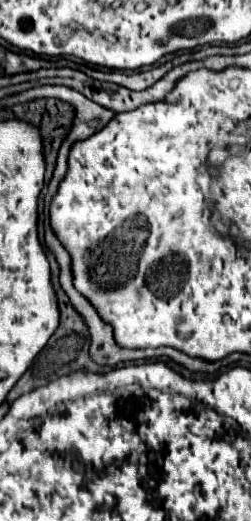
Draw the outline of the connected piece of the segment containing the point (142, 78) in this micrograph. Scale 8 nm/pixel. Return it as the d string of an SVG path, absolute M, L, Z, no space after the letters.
M165 63L161 67L149 69L149 71L139 71L135 75L125 75L125 81L121 81L121 85L125 85L127 89L145 89L149 85L153 85L157 79L161 79L161 75L165 75L165 71L169 71L171 65Z

